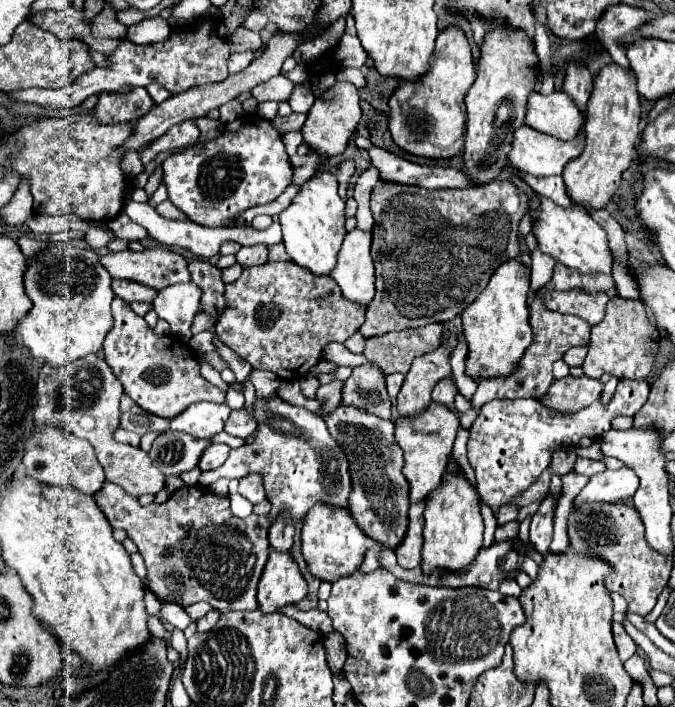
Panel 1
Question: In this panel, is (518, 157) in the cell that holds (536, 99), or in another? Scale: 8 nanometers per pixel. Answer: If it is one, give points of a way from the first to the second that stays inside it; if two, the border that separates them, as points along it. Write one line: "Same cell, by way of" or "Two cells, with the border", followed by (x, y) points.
Two cells, with the border (525, 124), (528, 124), (533, 130), (553, 135), (562, 141), (578, 138), (578, 135), (583, 132)

